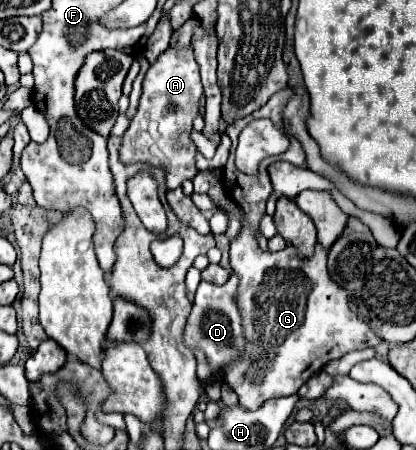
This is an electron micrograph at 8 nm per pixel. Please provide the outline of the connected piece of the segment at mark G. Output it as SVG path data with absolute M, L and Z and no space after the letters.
M282 89L274 93L262 109L226 127L226 133L232 139L232 149L224 167L224 191L234 199L238 195L240 201L236 203L244 213L242 229L230 243L230 265L240 277L240 293L236 295L236 301L240 301L244 331L248 333L248 357L244 357L240 365L232 365L232 369L224 373L224 381L228 381L228 385L238 393L240 403L246 409L258 409L264 401L274 397L294 395L314 373L318 373L328 363L330 351L332 359L340 359L350 351L376 347L382 343L372 327L364 323L356 313L352 313L348 305L348 291L330 277L326 267L328 251L320 243L316 245L312 257L302 257L298 251L264 253L258 247L256 233L260 219L266 215L266 201L273 191L268 166L276 161L290 161L298 167L306 167L306 155L300 143L290 137L292 145L286 153L264 159L260 163L260 175L248 177L238 173L234 165L236 137L248 125L248 121L260 117L270 117L278 127L284 127L282 111L292 95L292 89Z

